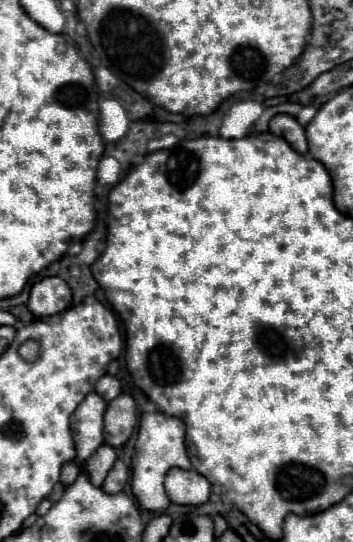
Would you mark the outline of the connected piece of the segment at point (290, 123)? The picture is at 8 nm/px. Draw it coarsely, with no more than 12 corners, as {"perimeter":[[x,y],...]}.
{"perimeter":[[275,115],[269,131],[307,153],[305,129],[291,115]]}

